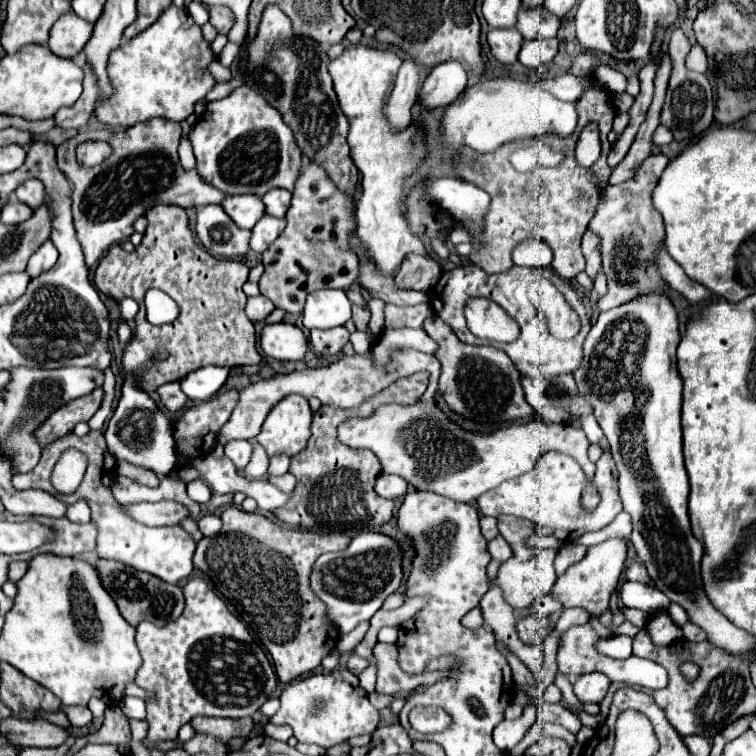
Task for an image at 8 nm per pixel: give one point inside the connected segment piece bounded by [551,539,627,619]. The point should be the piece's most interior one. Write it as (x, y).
(588, 584)

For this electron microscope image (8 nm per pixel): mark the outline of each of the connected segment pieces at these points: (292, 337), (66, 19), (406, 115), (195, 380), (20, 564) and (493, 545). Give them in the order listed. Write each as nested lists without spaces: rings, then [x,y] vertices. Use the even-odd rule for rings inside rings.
[[[291,323],[265,325],[261,331],[261,349],[277,361],[301,361],[307,353],[305,333]]]
[[[67,11],[51,27],[49,49],[63,59],[73,59],[89,41],[91,31],[93,25],[89,21],[77,17],[73,11]]]
[[[405,59],[397,73],[391,99],[385,105],[387,117],[389,121],[393,121],[397,129],[405,129],[405,125],[409,125],[411,109],[417,103],[419,89],[421,89],[421,65],[413,59]]]
[[[203,367],[181,379],[181,389],[191,401],[209,401],[225,385],[229,369]]]
[[[13,561],[13,565],[9,565],[9,581],[17,583],[25,573],[27,573],[27,561]]]
[[[497,535],[493,541],[489,541],[489,553],[491,553],[491,559],[493,561],[497,561],[497,563],[503,563],[503,561],[507,561],[507,557],[511,555],[511,547],[507,545],[507,541],[501,537],[501,535]]]

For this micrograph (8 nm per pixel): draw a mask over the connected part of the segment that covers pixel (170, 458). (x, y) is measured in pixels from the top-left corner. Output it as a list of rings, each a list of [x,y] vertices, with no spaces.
[[[131,377],[125,379],[123,395],[109,421],[105,439],[107,439],[109,451],[115,459],[125,459],[133,465],[141,465],[145,469],[155,471],[161,477],[165,477],[177,465],[177,445],[173,439],[173,429],[169,425],[169,419],[155,405],[155,401],[135,385],[135,381]]]

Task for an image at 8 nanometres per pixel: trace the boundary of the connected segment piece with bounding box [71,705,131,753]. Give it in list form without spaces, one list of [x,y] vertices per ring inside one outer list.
[[[113,705],[113,707],[107,707],[107,711],[105,711],[105,723],[103,723],[103,727],[97,733],[91,733],[87,737],[79,737],[75,741],[75,745],[71,747],[71,753],[77,747],[81,749],[85,743],[123,743],[123,745],[127,745],[129,741],[131,741],[129,719],[121,711],[121,707]]]

